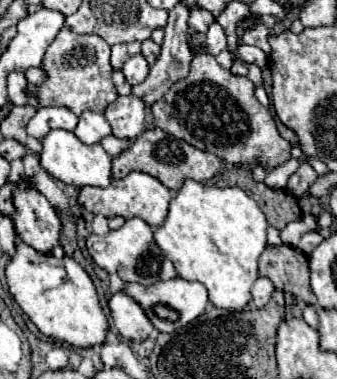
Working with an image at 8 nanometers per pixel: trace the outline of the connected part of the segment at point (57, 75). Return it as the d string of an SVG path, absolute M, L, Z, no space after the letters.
M63 28L53 44L45 52L45 60L41 70L45 72L45 82L37 86L37 100L41 108L47 106L63 106L69 108L73 114L81 116L81 112L91 110L91 112L105 112L105 108L119 96L113 82L111 74L113 68L109 64L109 54L111 46L101 40L97 34L75 34L69 28Z

